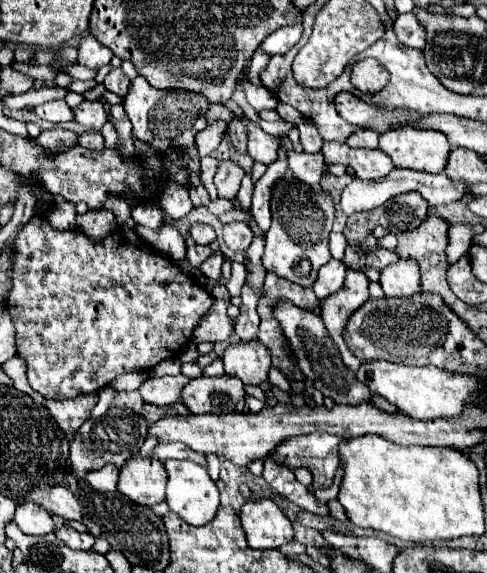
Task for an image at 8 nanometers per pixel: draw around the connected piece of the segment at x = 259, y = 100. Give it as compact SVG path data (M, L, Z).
M245 83L243 87L245 87L247 101L251 103L251 107L253 107L257 113L261 113L261 111L265 111L265 109L275 109L275 107L277 107L279 101L277 101L265 87L253 87L253 85L249 85L249 83Z

